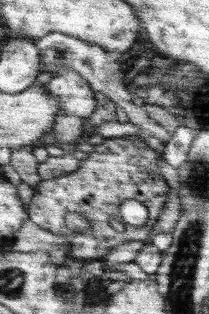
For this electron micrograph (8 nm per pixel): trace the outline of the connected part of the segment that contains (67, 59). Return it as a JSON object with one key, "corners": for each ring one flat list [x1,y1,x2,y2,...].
{"corners":[[52,31,43,37,36,38,36,44,42,51,42,62,46,67,46,71,54,74,60,74,64,71,76,71,88,84,94,88,94,91,104,93,117,106,123,107,129,122,136,124,143,131,157,139,167,142,171,139,173,132,164,128,151,118,146,110,146,106,137,106,132,102,132,96,127,92,125,83,123,82,123,71,119,67,118,61,108,61,107,51,97,44,90,44,78,37,65,35,58,31]]}

